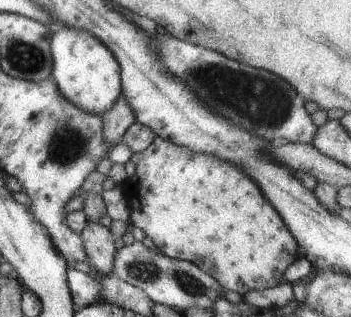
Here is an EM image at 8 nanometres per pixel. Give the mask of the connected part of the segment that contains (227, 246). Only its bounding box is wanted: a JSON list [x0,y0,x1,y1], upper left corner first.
[121,136,301,298]

